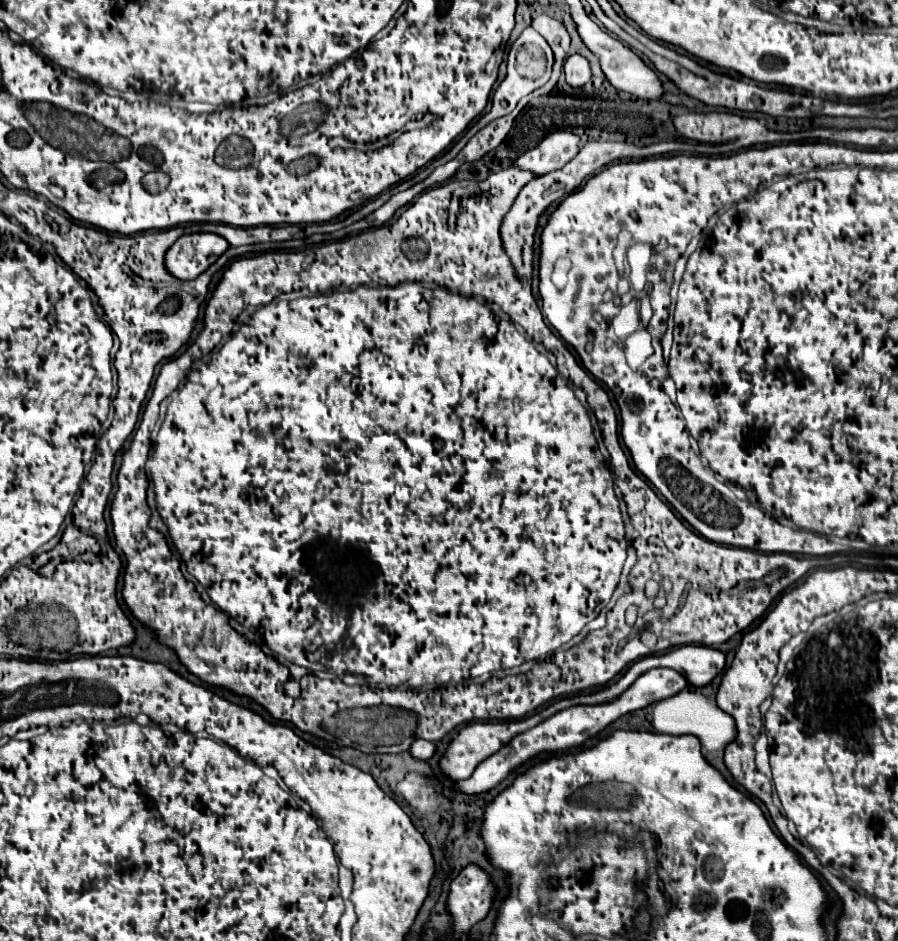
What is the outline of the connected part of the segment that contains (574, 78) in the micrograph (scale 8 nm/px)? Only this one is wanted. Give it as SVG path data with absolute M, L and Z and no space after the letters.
M580 54L570 56L564 64L564 76L566 76L566 84L570 84L572 88L582 88L590 80L588 60Z

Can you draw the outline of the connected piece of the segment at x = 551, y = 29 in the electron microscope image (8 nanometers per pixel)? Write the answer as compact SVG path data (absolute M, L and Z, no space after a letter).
M536 16L532 20L532 28L544 36L544 40L550 44L552 52L554 52L554 72L552 72L552 86L556 86L560 72L562 72L562 64L568 56L568 48L570 48L570 36L564 28L564 24L560 24L558 20L550 18L550 16Z

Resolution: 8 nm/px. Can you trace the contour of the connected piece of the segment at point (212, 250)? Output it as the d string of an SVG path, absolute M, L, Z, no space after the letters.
M186 234L168 248L164 266L178 280L194 280L226 250L228 242L218 234Z

